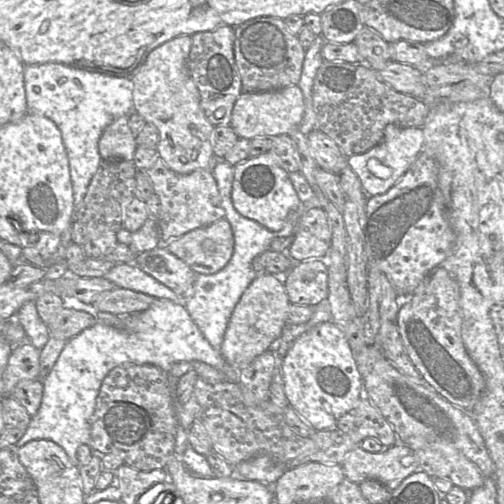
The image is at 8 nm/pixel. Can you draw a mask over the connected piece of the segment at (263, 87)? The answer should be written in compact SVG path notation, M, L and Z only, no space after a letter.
M257 17L234 27L234 58L245 92L281 90L297 85L302 73L306 49L292 34L283 19Z

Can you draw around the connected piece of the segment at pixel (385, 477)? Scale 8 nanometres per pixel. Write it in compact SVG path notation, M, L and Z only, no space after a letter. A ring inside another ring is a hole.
M398 439L384 451L368 452L360 446L351 450L342 463L345 478L358 485L367 479L382 483L389 491L395 490L408 476L422 471L417 453ZM410 457L411 464L402 465L401 459Z

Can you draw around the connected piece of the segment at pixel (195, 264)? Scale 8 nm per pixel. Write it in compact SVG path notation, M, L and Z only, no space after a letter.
M221 218L163 245L196 274L214 274L229 262L234 249L234 236L230 223Z

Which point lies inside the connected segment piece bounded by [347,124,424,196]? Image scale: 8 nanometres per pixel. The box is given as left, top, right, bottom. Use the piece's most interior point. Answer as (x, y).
(378, 169)

